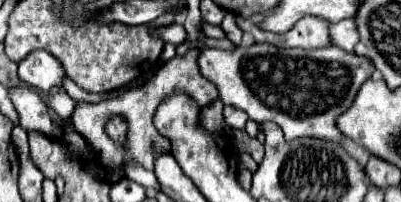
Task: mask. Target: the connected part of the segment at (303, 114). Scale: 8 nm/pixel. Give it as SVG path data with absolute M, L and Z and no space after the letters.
M254 43L250 49L236 47L234 51L206 47L200 51L198 63L202 75L218 87L224 105L246 111L256 123L274 121L288 141L314 137L344 143L344 135L336 127L336 117L352 105L362 83L374 73L370 59L338 47L310 51L282 49L282 55L280 49L266 43Z

